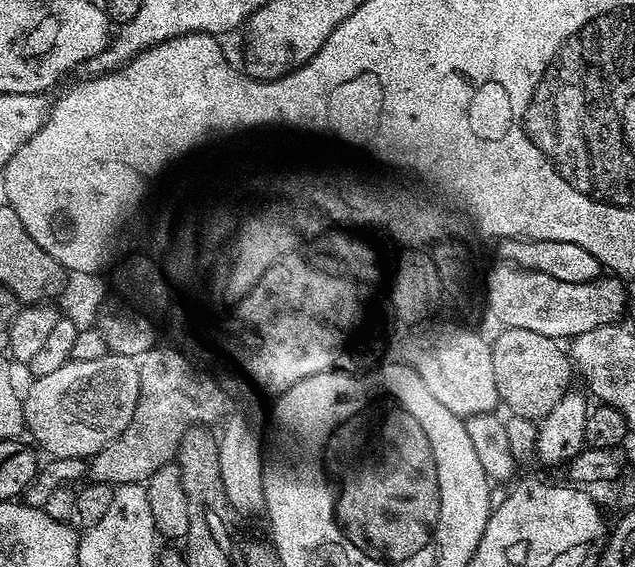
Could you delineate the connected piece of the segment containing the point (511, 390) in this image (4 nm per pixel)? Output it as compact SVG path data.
M502 328L498 337L492 340L492 367L496 369L496 390L499 401L511 408L513 415L519 421L541 422L564 398L564 394L571 391L570 368L572 372L572 361L567 349L559 341L550 336L536 334L533 330L516 330L515 328Z

